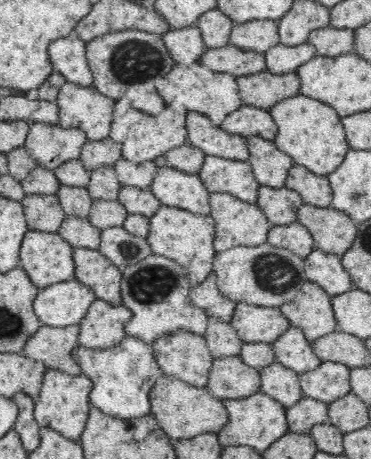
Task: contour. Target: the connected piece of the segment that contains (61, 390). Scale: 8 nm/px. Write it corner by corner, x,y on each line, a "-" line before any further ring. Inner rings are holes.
47,368
43,373
42,388
35,398
34,417
39,426
50,428
66,439
79,441
86,429
89,412
88,394
91,390
91,380
84,374
71,375
64,371

